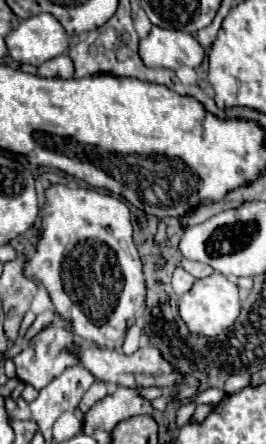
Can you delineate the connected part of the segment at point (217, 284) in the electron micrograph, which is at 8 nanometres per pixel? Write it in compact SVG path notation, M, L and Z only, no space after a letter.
M212 273L210 277L198 279L190 291L180 297L180 315L188 329L198 335L220 335L220 331L228 329L240 313L240 297L238 285L228 281L220 273Z

